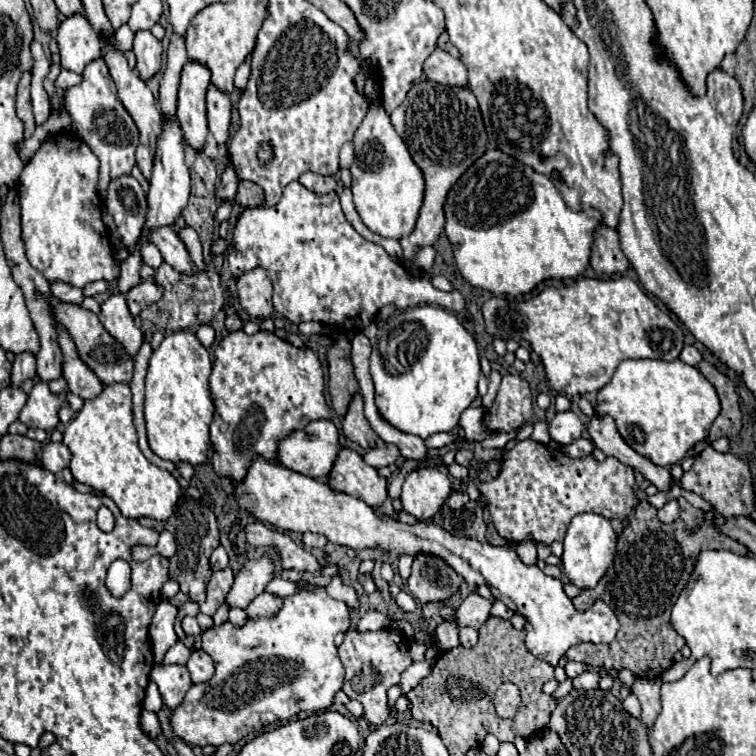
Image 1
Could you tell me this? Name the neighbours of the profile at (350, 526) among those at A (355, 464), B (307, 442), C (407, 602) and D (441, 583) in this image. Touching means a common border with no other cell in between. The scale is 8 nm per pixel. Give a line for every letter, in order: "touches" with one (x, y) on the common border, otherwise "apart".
A: touches (349, 494)
B: touches (300, 472)
C: apart
D: touches (444, 561)

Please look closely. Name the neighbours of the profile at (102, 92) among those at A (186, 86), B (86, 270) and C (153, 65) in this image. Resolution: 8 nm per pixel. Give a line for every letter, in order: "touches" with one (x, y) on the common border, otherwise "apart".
A: apart
B: touches (86, 144)
C: apart

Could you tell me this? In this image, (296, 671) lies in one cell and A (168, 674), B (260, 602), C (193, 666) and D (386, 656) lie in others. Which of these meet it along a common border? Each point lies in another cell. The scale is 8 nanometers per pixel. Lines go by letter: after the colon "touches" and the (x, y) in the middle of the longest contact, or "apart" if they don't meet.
A: touches (183, 698)
B: touches (271, 615)
C: touches (213, 662)
D: touches (343, 667)

